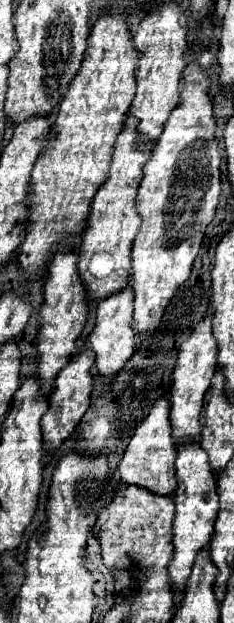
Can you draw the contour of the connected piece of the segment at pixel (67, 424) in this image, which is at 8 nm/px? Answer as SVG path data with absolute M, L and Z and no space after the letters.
M84 349L78 355L74 355L72 363L68 363L66 369L62 369L60 375L56 377L56 389L50 393L48 411L42 417L42 439L44 439L46 453L56 451L74 433L82 415L90 407L90 391L92 391L90 367L92 365L94 365L94 353Z

